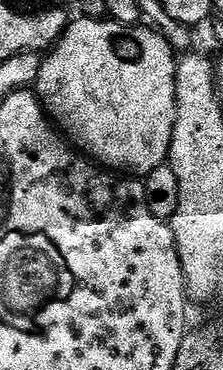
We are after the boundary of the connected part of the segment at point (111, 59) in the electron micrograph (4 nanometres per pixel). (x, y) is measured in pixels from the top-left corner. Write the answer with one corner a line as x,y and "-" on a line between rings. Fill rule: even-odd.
77,17
42,58
35,94
50,120
78,152
110,172
122,171
125,177
144,177
166,166
169,158
177,112
177,61
173,44
152,26
129,27
111,18

